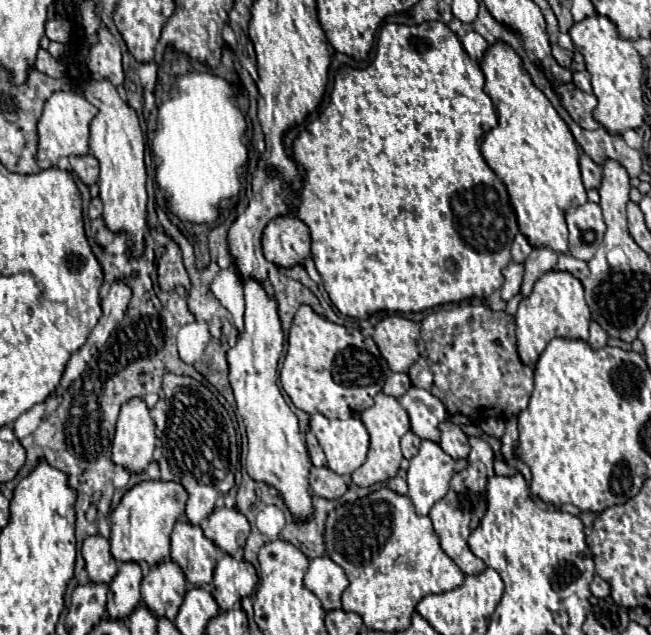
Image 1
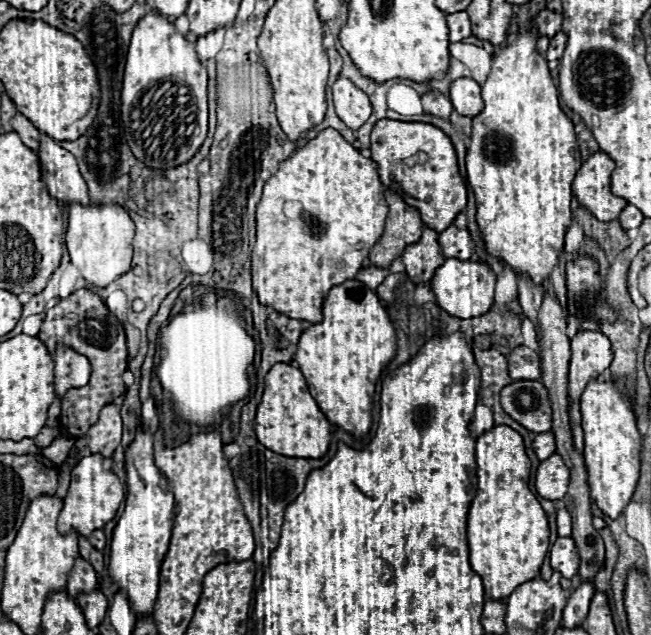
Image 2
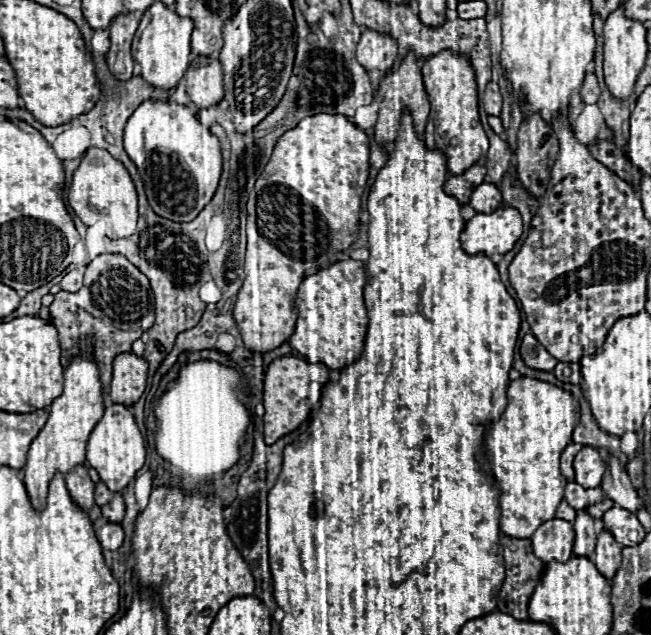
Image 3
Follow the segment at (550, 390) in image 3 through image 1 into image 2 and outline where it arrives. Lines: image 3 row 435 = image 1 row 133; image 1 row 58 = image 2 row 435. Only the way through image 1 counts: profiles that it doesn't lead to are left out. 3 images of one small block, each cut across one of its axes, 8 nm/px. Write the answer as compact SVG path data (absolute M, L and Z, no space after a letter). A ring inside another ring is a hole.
M494 426L476 440L478 490L468 514L470 564L482 576L488 600L504 600L518 582L540 574L548 552L548 516L530 490L532 462L522 436L510 426Z

